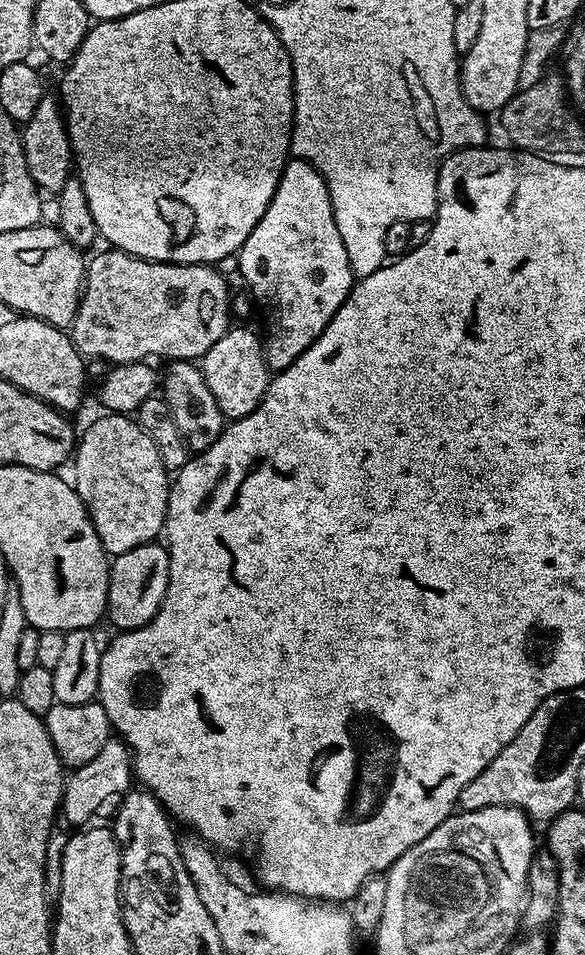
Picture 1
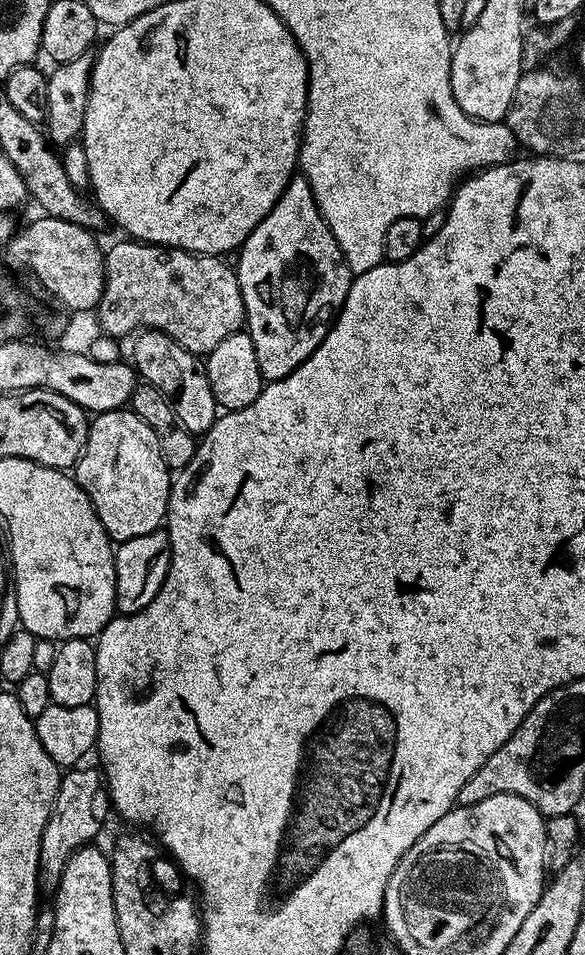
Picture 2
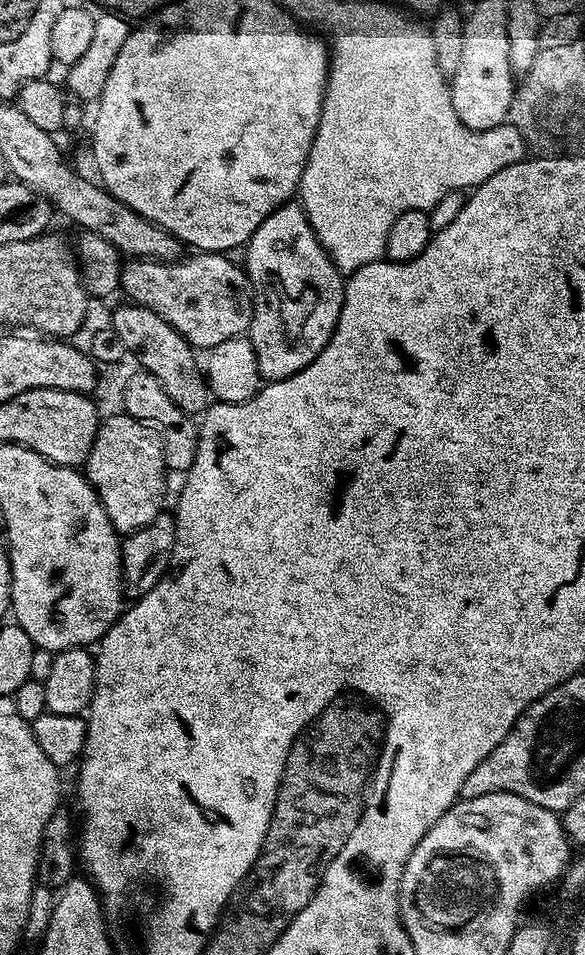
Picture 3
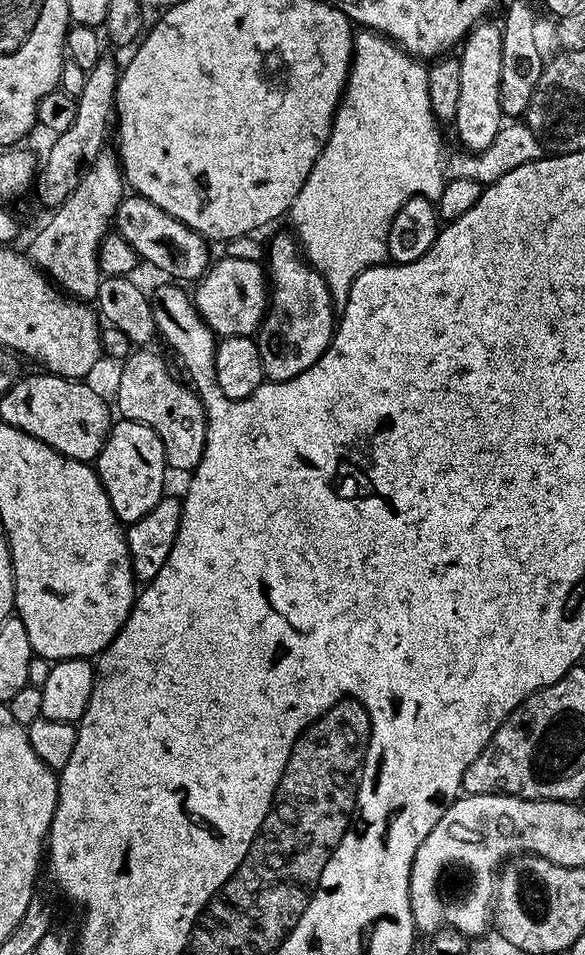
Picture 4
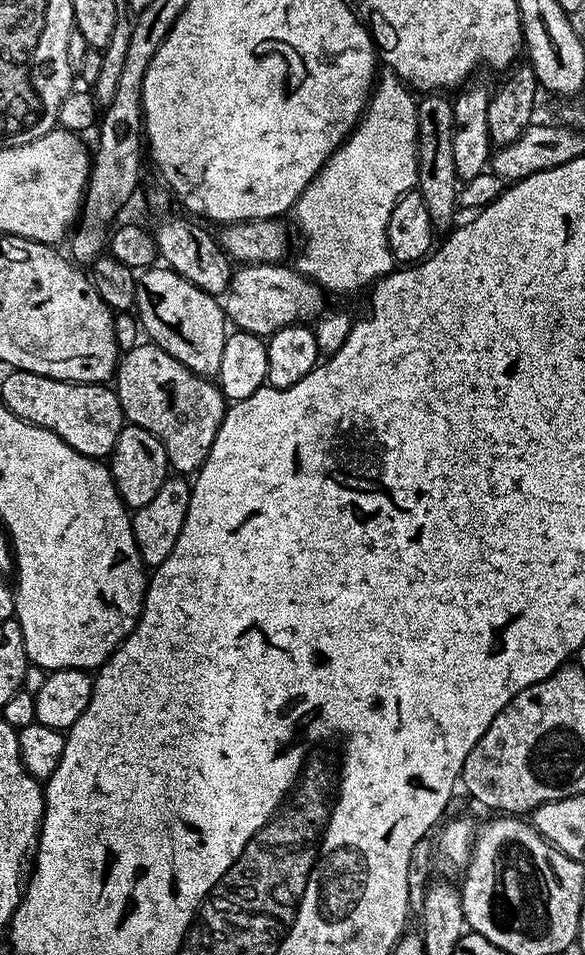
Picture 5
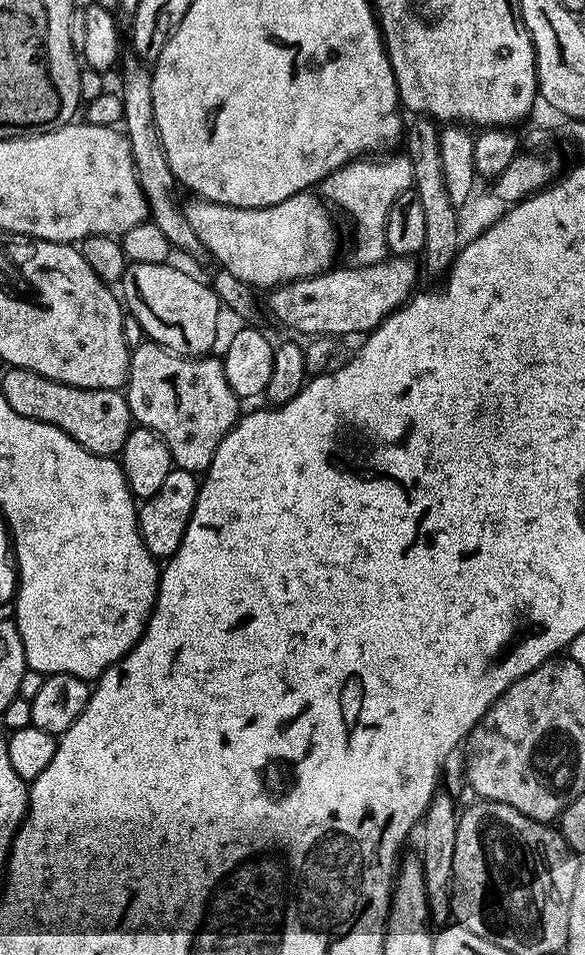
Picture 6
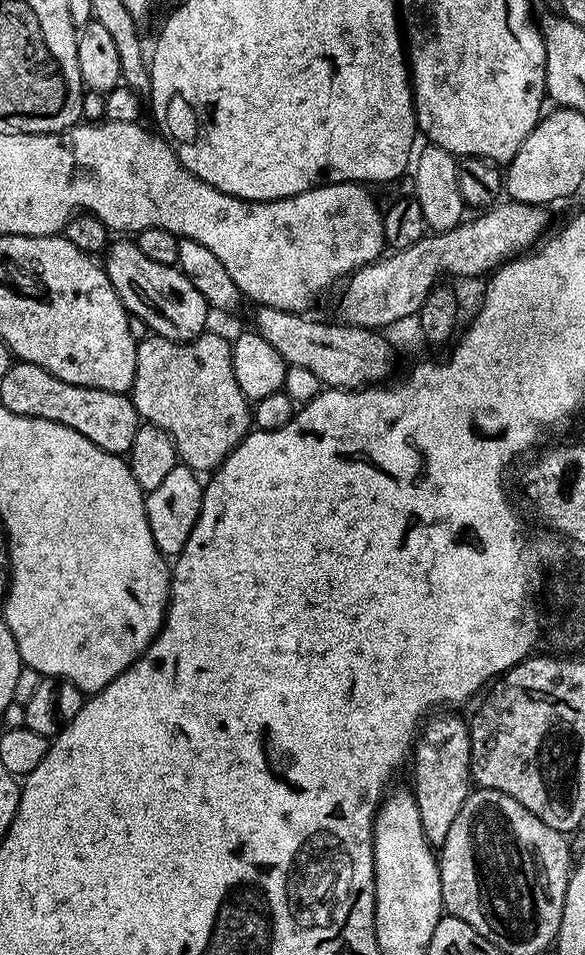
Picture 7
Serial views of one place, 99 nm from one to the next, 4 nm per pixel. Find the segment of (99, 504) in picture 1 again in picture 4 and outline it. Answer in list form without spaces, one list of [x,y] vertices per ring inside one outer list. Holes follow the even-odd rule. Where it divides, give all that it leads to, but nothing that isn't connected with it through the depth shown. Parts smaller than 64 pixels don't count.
[[[117,419],[108,432],[102,450],[96,455],[94,467],[121,525],[138,522],[142,514],[154,510],[154,506],[158,506],[160,499],[166,495],[164,447],[158,434],[154,434],[154,430],[142,422]]]

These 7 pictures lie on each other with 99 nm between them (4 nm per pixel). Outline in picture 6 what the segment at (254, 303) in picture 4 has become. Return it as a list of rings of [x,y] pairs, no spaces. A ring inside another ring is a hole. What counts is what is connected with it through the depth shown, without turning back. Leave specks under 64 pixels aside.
[[[393,255],[377,264],[363,264],[352,268],[333,266],[316,276],[307,276],[301,280],[290,280],[287,284],[277,284],[267,293],[266,312],[273,316],[284,328],[293,328],[301,332],[304,338],[315,336],[352,336],[355,332],[367,334],[383,322],[391,312],[400,308],[409,296],[413,295],[416,284],[416,268],[407,256]]]

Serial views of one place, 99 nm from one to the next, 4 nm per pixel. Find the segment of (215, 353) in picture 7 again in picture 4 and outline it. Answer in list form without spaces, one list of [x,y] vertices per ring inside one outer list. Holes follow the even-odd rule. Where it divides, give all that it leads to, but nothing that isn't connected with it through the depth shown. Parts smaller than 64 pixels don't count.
[[[136,350],[131,353],[126,360],[119,365],[120,368],[120,377],[116,380],[116,404],[114,400],[114,408],[117,413],[120,411],[119,415],[126,420],[133,420],[134,422],[142,422],[146,426],[150,426],[150,430],[154,430],[154,434],[158,434],[158,438],[162,442],[164,447],[164,463],[169,469],[177,468],[180,472],[185,472],[185,474],[191,474],[196,471],[198,462],[202,462],[202,454],[204,453],[204,447],[206,446],[206,414],[204,413],[204,407],[200,401],[200,397],[196,395],[195,391],[183,379],[179,380],[174,373],[168,369],[168,364],[159,356],[156,352],[148,352],[152,350]]]

